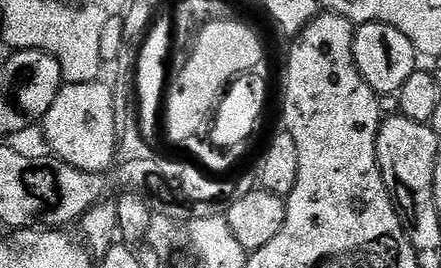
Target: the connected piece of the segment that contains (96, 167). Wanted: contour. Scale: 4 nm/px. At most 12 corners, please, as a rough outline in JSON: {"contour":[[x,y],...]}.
{"contour":[[108,81],[65,82],[43,119],[52,157],[105,174],[118,161]]}

